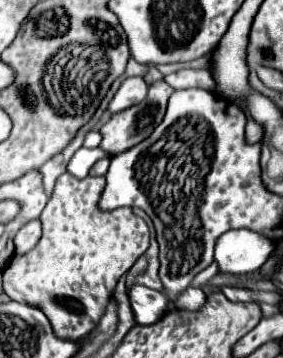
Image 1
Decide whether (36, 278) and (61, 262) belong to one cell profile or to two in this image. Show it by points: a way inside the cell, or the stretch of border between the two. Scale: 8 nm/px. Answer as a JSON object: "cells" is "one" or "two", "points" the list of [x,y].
{"cells":"one","points":[[48,269]]}

